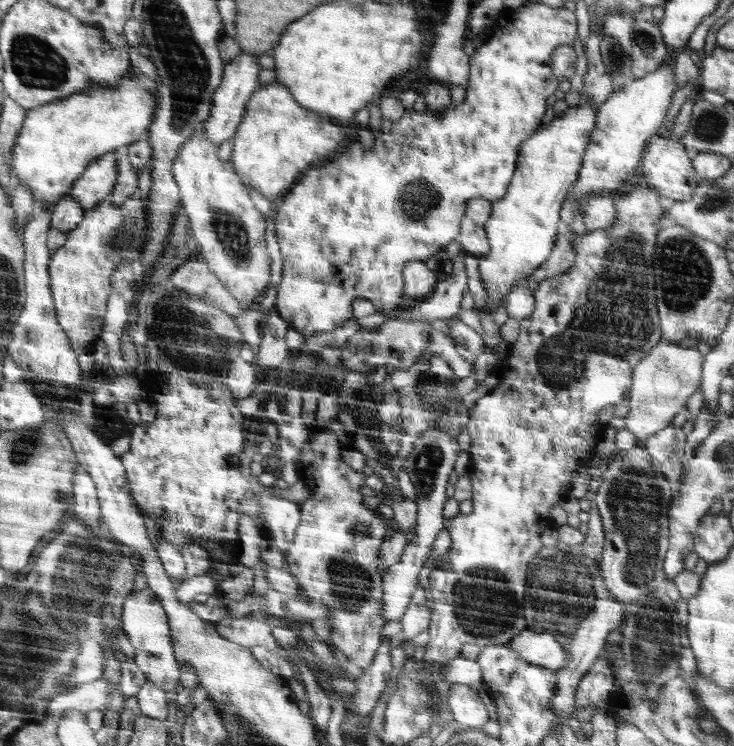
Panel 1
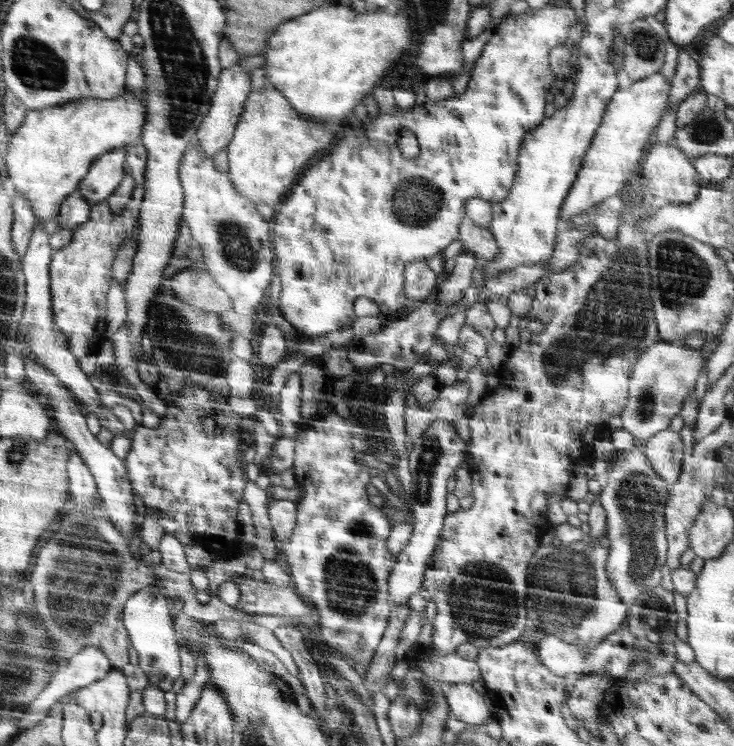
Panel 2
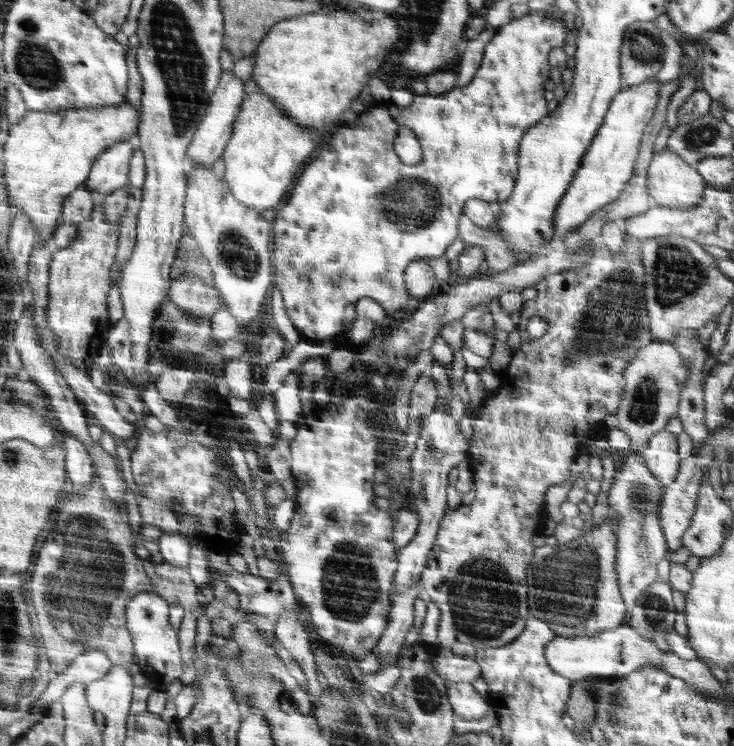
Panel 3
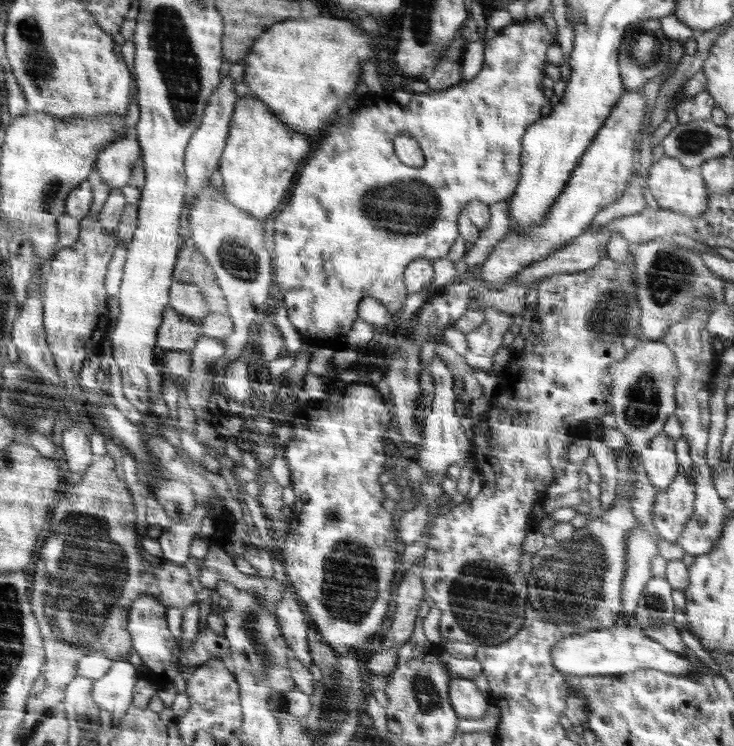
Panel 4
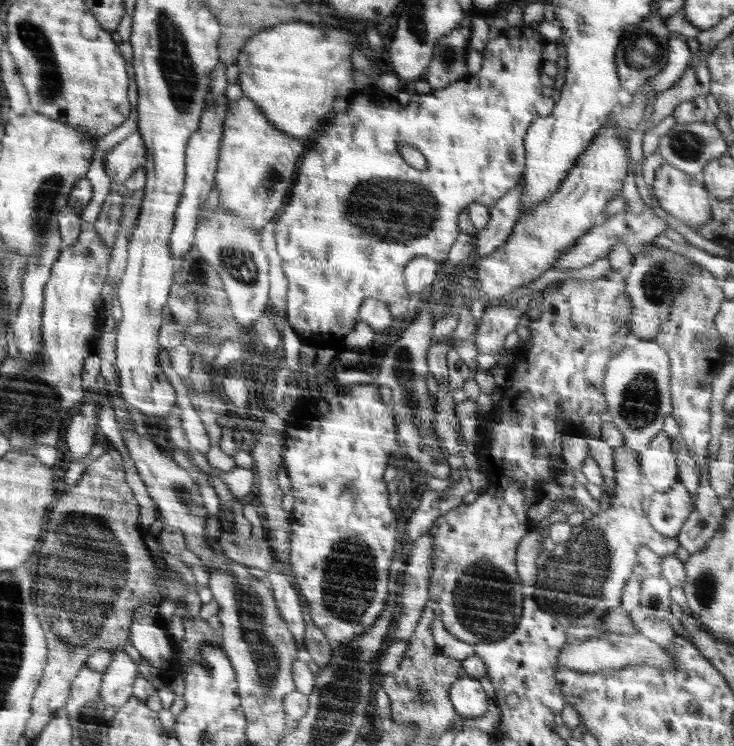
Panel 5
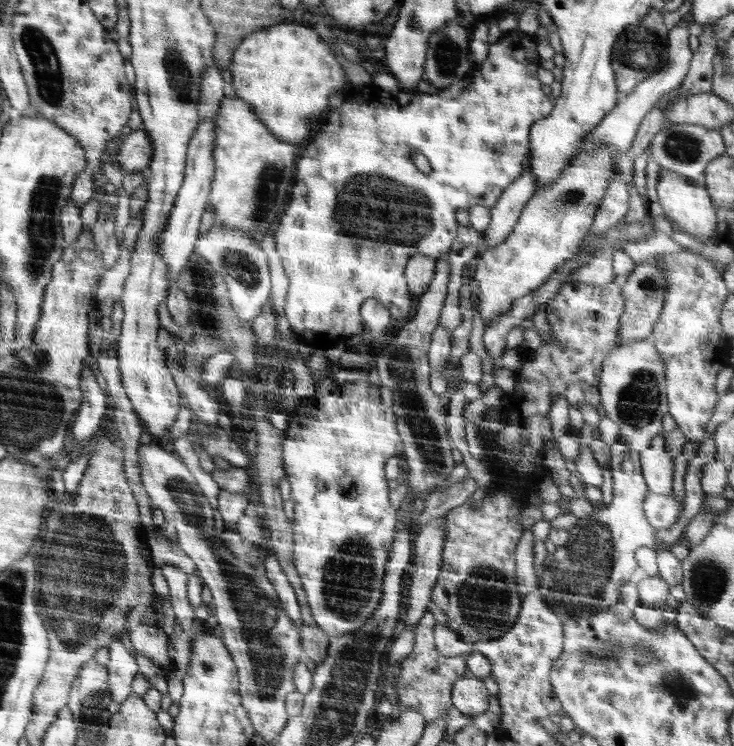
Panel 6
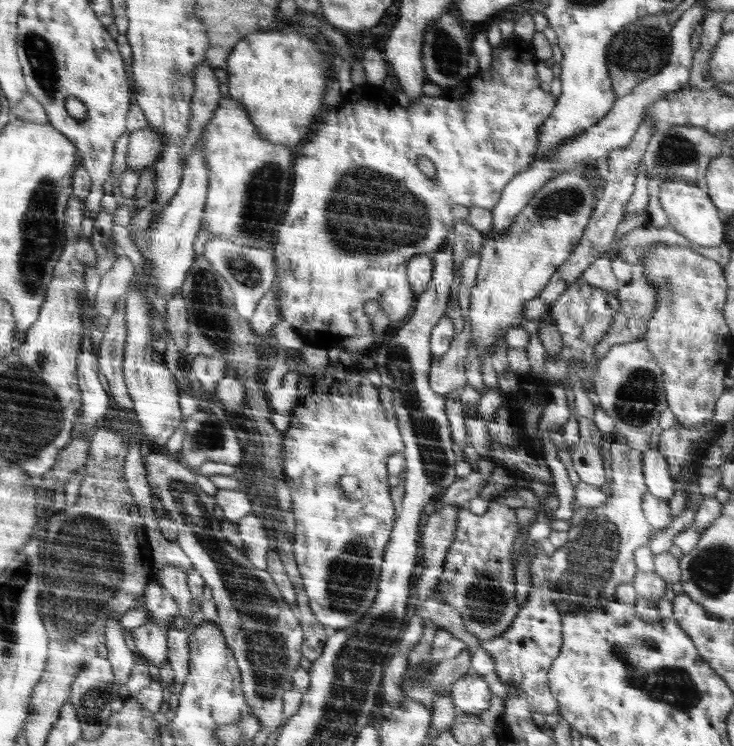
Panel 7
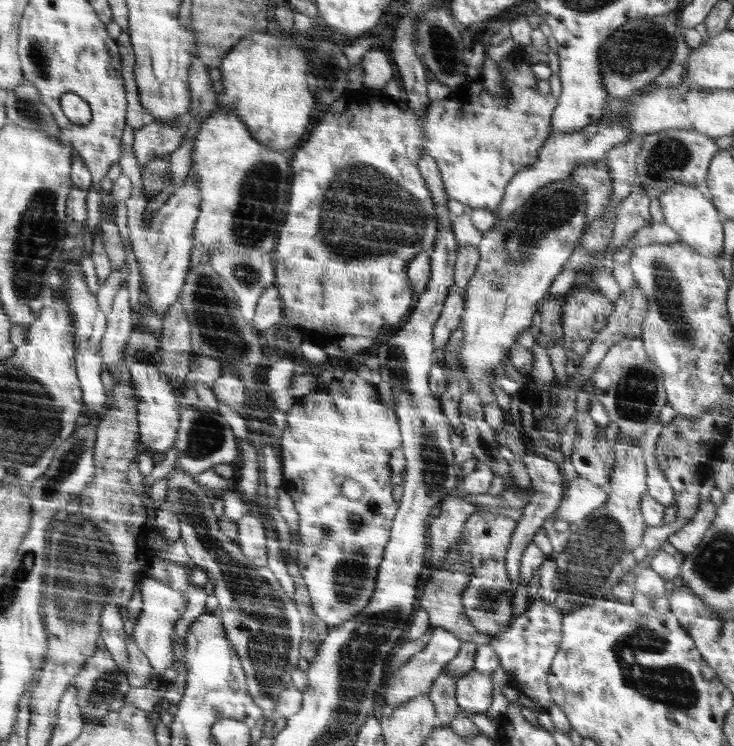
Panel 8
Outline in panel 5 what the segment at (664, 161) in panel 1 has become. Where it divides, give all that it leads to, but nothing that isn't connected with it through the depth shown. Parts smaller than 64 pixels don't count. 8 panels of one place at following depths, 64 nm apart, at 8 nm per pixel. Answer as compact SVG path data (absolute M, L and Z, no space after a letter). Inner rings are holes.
M663 162L656 169L654 182L652 182L652 192L661 208L694 230L704 223L712 221L713 211L710 203L712 198L706 184L690 173L686 174L684 171L678 170L674 165Z

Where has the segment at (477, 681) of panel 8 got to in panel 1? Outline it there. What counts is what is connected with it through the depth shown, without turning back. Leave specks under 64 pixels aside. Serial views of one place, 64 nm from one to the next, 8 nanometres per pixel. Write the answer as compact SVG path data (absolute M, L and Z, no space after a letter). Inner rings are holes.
M453 684L449 694L446 700L447 710L451 711L455 722L461 722L466 728L480 728L488 722L484 702L470 686Z

